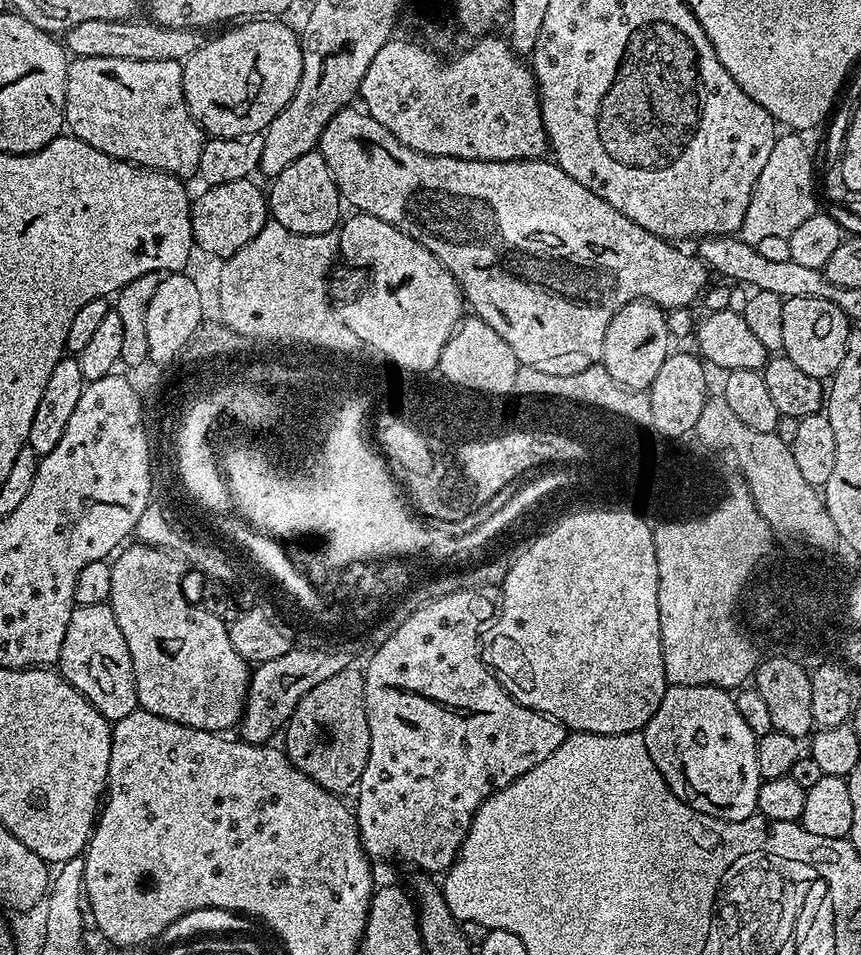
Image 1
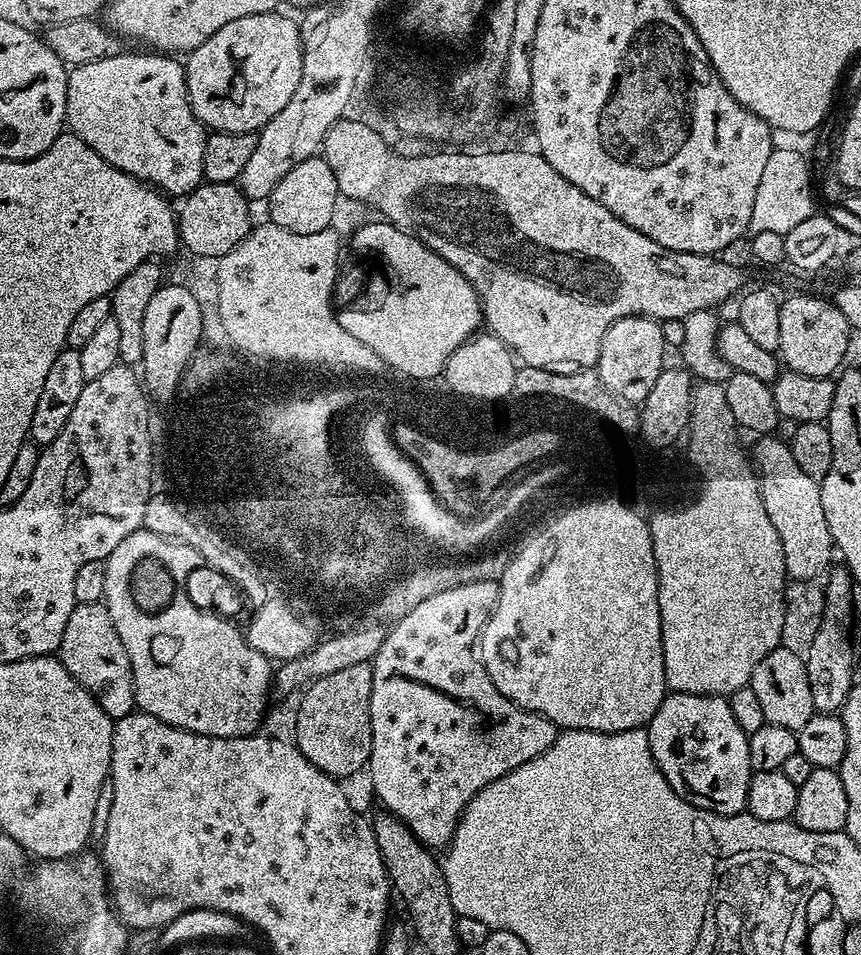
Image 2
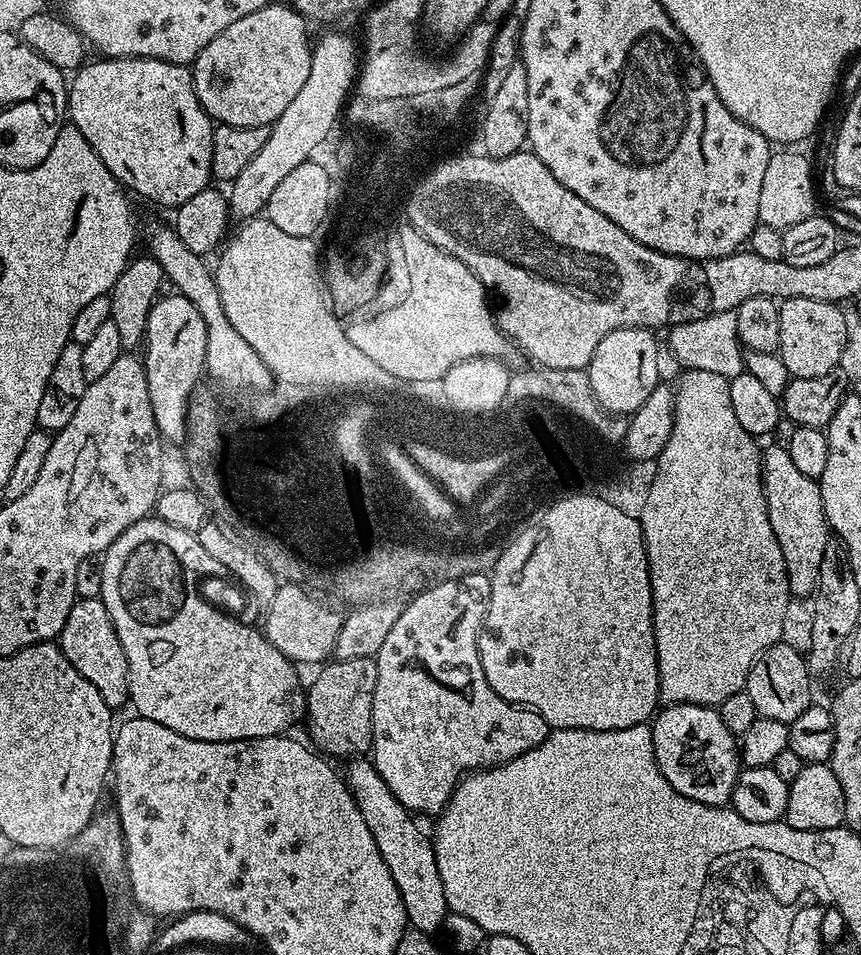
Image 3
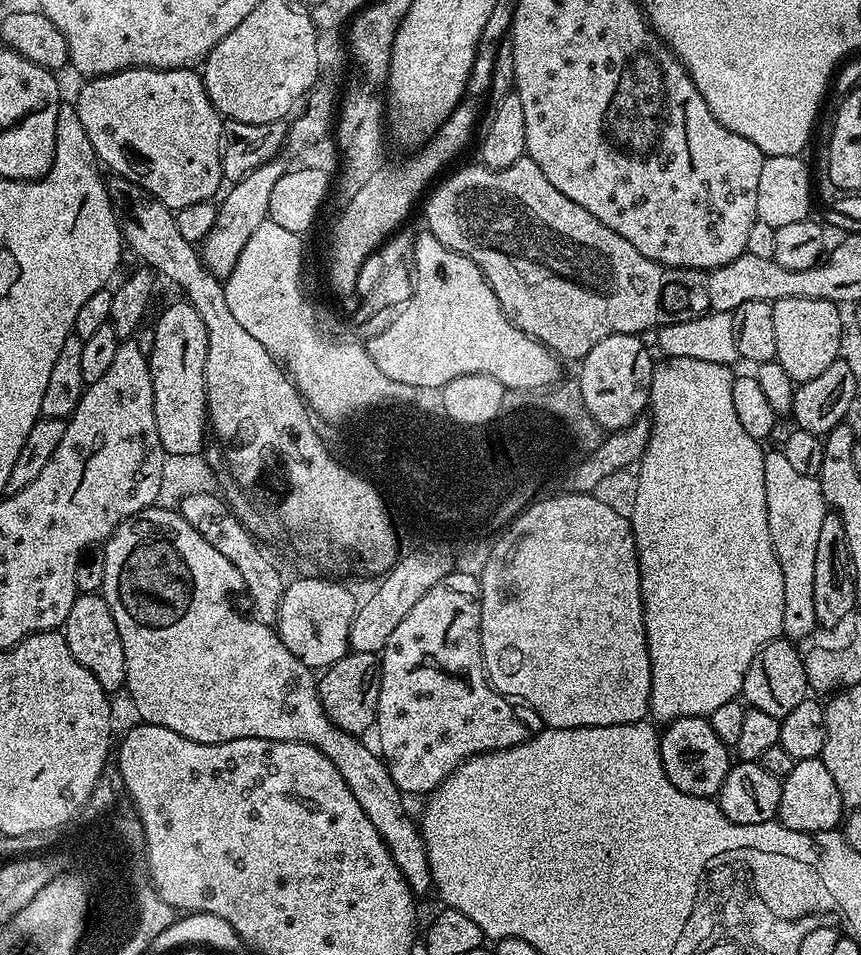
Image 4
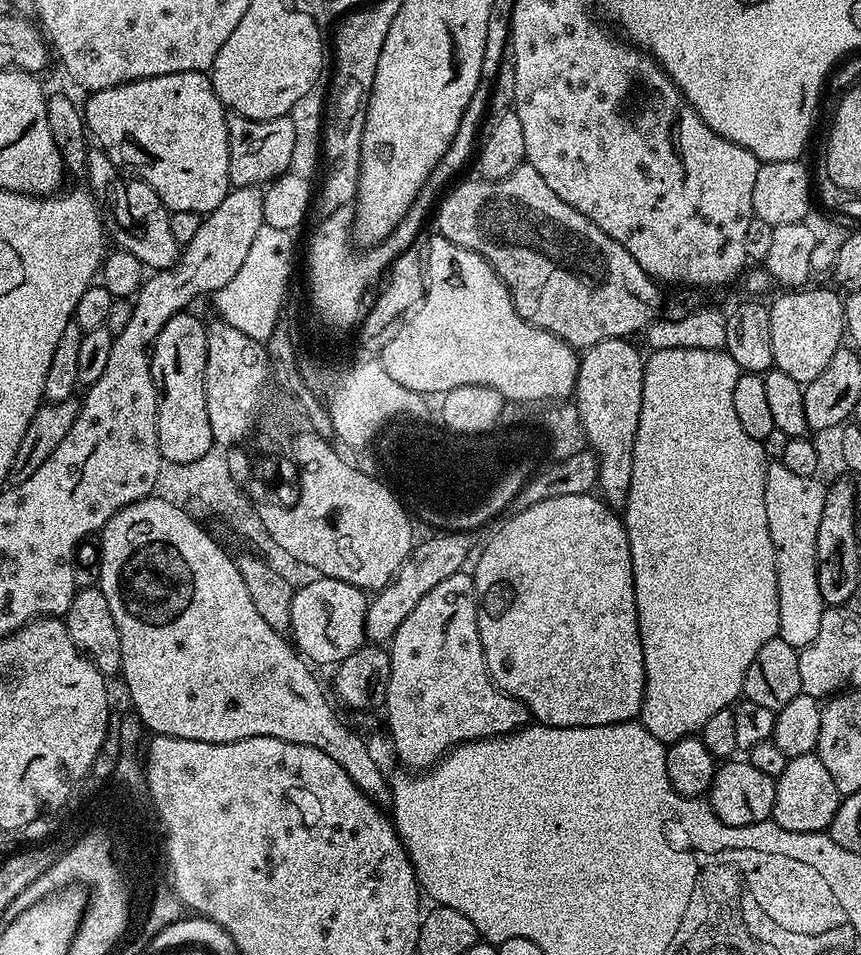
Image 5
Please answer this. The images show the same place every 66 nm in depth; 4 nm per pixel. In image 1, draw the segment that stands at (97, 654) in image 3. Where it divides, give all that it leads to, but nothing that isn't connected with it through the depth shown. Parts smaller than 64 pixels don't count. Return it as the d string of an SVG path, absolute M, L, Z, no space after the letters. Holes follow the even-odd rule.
M111 603L73 607L70 622L66 622L66 638L62 638L58 671L109 722L137 711L134 662L130 658L130 646L126 646L126 638L122 638L122 630L118 630L118 618L114 618Z

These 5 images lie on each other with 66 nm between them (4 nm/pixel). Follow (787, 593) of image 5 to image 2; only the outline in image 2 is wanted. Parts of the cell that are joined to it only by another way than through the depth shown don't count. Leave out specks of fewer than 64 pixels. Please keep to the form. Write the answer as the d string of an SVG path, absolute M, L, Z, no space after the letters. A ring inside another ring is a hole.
M772 434L761 435L751 459L760 482L766 514L770 514L770 522L774 530L778 530L778 538L782 542L784 571L796 580L812 580L820 575L823 577L833 563L834 545L830 526L826 526L826 513L822 510L820 485L798 467L798 462L794 462L791 443L784 441L783 444L776 438Z

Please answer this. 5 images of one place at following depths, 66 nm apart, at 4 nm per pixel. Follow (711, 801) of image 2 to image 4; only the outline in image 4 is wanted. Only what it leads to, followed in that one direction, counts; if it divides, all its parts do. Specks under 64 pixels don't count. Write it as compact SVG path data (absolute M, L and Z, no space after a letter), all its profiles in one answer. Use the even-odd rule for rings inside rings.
M683 716L671 721L668 728L659 733L660 757L666 770L666 778L678 786L678 790L687 796L719 797L720 787L730 767L729 749L714 734L711 719L702 716Z

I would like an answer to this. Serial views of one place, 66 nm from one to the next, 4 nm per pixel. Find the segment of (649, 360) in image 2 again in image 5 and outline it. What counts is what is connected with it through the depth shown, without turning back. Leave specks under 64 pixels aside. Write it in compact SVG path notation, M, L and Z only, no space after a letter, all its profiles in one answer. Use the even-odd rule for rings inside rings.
M628 338L619 340L603 340L593 348L583 349L580 365L576 375L576 391L574 403L580 421L587 447L596 456L596 483L599 495L605 504L613 510L623 509L628 503L630 490L630 474L632 473L632 447L638 434L638 414L642 414L642 378L644 377L645 357L640 356L638 349Z

